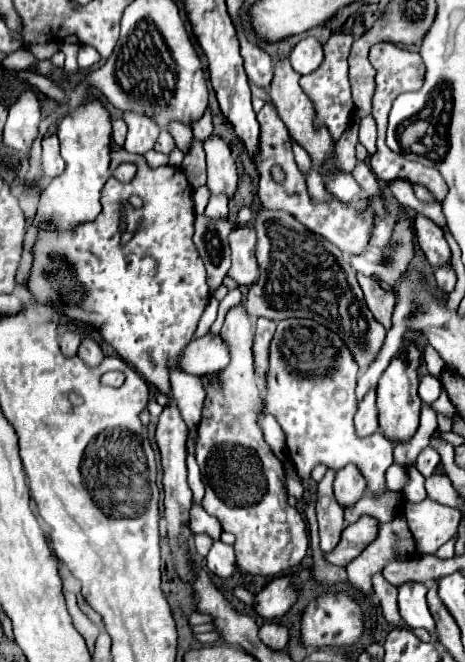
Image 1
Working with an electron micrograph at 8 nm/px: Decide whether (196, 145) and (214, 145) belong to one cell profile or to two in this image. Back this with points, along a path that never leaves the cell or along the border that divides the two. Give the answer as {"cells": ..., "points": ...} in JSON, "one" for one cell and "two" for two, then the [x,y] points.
{"cells":"two","points":[[204,141],[204,151],[206,154],[206,173],[208,175],[206,185]]}

